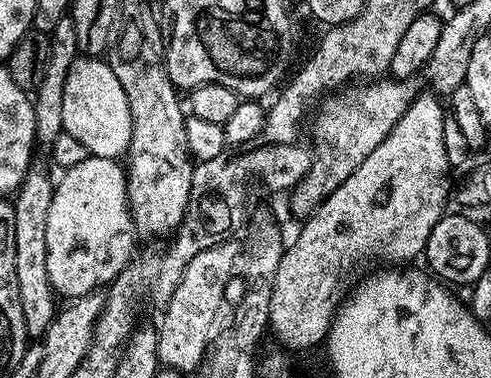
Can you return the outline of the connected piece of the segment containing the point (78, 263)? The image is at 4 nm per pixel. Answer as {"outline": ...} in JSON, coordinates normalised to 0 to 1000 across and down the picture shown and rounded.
{"outline":[[[179,410],[126,466],[110,492],[94,603],[98,728],[122,788],[151,791],[208,767],[259,709],[279,619],[259,545],[259,460],[240,423]]]}

